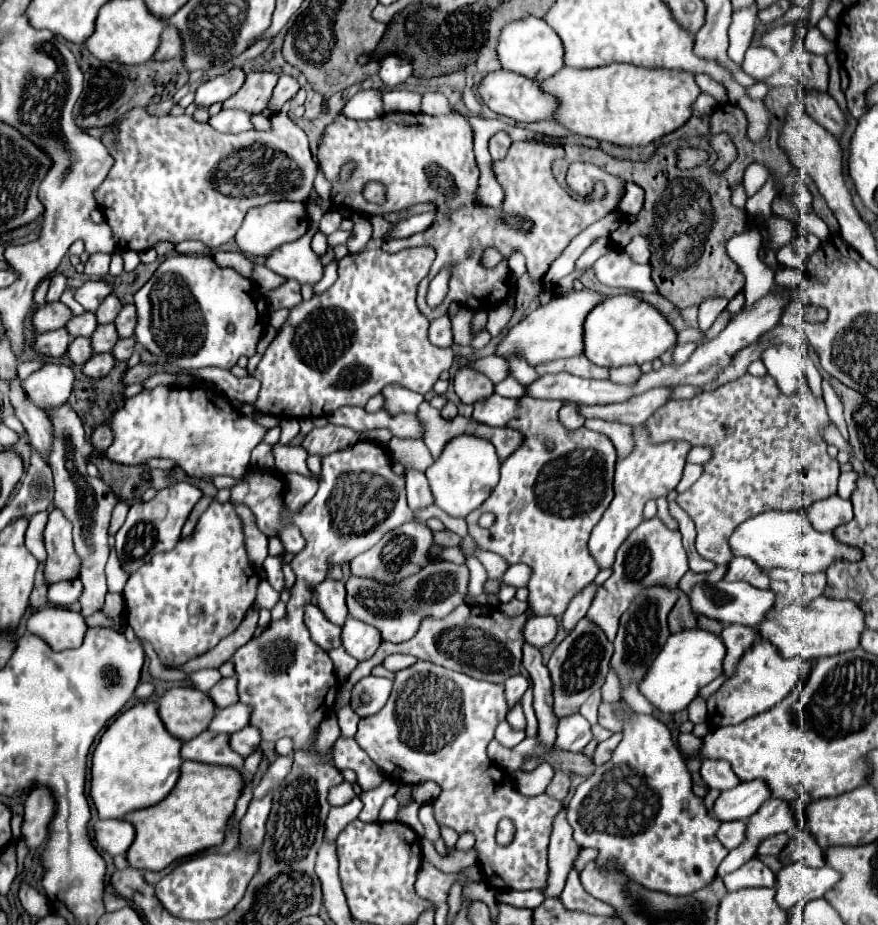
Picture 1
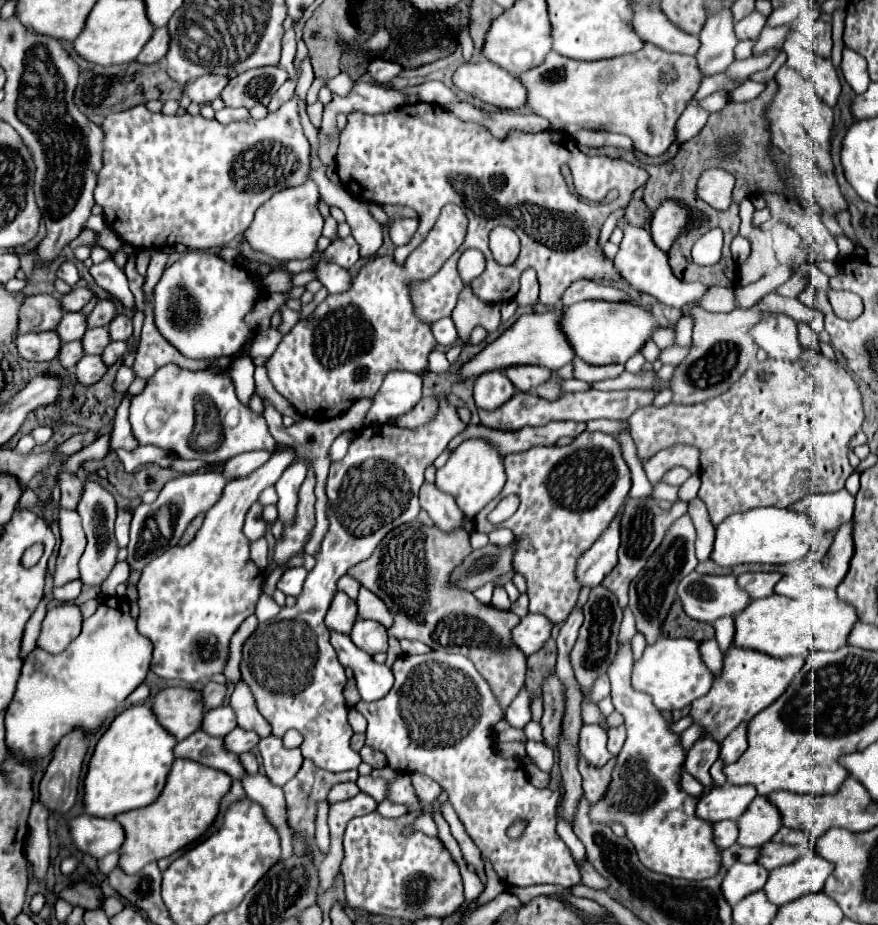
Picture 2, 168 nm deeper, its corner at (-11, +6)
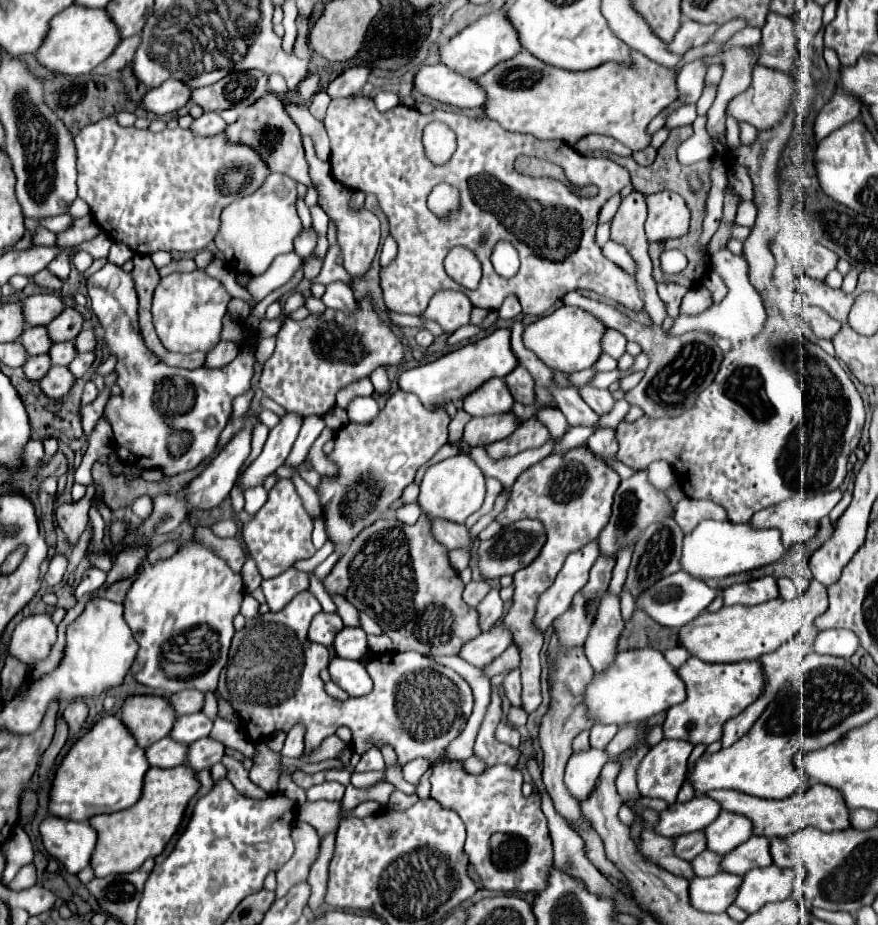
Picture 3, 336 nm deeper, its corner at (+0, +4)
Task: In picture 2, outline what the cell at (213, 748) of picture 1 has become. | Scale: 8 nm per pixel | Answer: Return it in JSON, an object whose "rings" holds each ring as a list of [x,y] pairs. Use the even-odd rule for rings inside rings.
{"rings":[[[202,731],[192,733],[184,741],[174,745],[174,757],[184,757],[196,763],[202,763],[206,767],[220,769],[228,773],[232,779],[242,779],[246,775],[244,767],[238,761],[238,755],[228,753],[226,749],[220,749],[220,737],[208,737]]]}

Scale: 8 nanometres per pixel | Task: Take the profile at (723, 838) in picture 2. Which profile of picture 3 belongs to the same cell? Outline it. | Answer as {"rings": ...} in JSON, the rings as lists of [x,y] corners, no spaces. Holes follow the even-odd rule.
{"rings":[[[693,831],[693,835],[679,835],[675,839],[675,855],[685,861],[693,861],[705,849],[707,849],[707,839],[703,831]]]}

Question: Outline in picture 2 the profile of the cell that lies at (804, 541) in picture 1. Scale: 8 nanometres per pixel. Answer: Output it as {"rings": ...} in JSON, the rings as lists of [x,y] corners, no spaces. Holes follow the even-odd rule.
{"rings":[[[776,507],[750,509],[748,513],[732,513],[722,523],[718,523],[710,559],[722,567],[734,567],[742,563],[784,565],[802,559],[808,553],[808,549],[812,549],[812,545],[820,545],[820,539],[822,533],[812,529],[808,517],[800,513]]]}

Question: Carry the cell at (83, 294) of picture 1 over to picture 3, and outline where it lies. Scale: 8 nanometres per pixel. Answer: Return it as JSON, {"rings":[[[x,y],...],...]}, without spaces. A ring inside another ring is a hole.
{"rings":[[[41,293],[23,299],[23,315],[29,325],[49,325],[63,309],[63,299],[53,293]]]}

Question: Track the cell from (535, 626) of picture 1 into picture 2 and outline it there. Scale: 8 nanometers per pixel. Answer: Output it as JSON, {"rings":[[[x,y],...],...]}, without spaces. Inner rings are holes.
{"rings":[[[528,613],[514,629],[512,629],[512,643],[524,653],[532,655],[544,647],[544,643],[550,637],[552,623],[546,617],[540,617],[536,613]]]}

